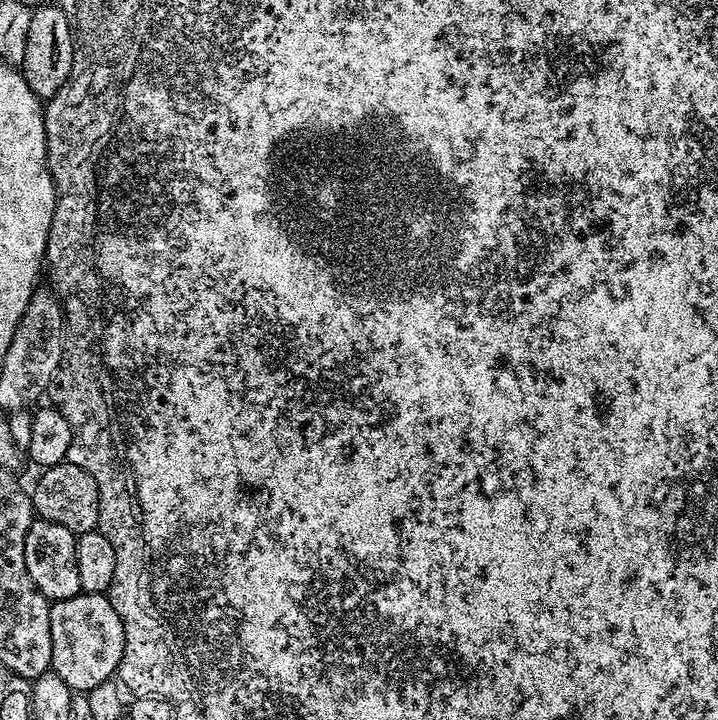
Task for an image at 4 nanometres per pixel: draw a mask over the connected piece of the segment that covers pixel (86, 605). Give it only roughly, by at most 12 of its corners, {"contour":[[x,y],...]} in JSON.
{"contour":[[107,595],[50,607],[51,671],[73,693],[117,675],[124,623]]}

